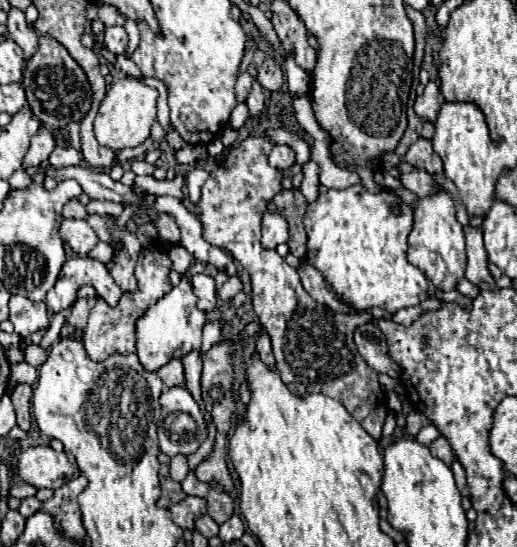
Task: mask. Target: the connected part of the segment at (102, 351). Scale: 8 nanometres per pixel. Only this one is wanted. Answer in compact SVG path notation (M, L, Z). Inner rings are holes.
M161 240L151 242L149 246L143 246L139 252L139 260L135 266L135 278L137 278L137 290L135 292L123 292L117 306L109 306L103 298L97 300L89 314L87 328L83 330L81 342L87 350L87 356L95 362L107 360L111 354L135 354L135 324L137 320L153 306L157 300L161 300L169 290L169 272L171 272L171 258L169 258L169 246Z

